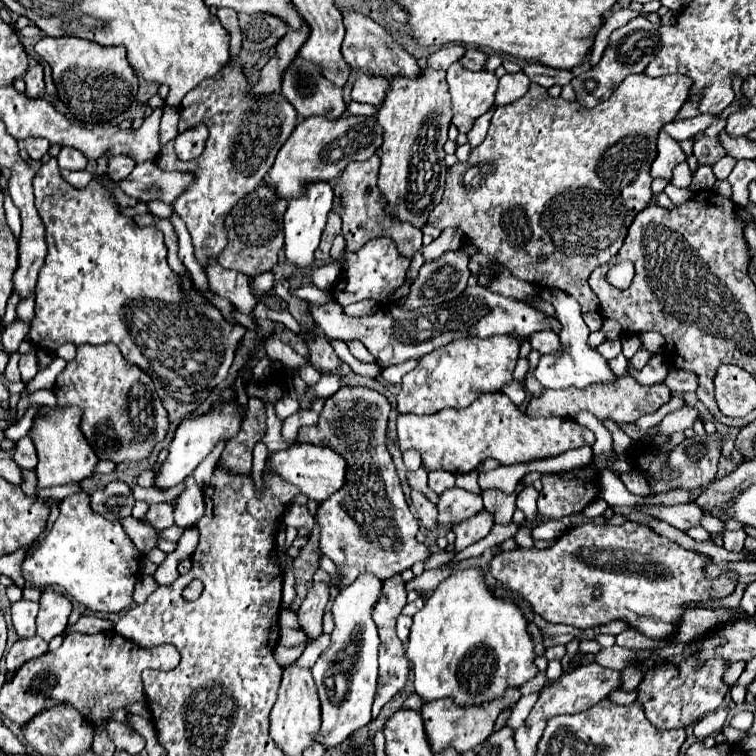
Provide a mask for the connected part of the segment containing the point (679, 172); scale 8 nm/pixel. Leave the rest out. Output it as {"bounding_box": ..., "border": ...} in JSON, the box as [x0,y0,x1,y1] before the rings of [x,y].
{"bounding_box":[672,161,693,188],"border":[[[686,161],[680,163],[673,170],[672,184],[681,187],[687,188],[690,186],[693,178],[693,172],[690,170]]]}

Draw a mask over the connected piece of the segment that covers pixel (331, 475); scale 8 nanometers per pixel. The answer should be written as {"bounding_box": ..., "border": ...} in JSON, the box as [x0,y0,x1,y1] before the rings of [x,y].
{"bounding_box":[267,443,347,503],"border":[[[293,443],[289,449],[273,453],[267,461],[267,467],[277,471],[285,481],[297,485],[301,493],[305,493],[309,499],[315,499],[319,503],[343,487],[347,473],[347,461],[343,461],[339,453],[333,453],[333,449],[329,447],[311,445],[311,443]]]}

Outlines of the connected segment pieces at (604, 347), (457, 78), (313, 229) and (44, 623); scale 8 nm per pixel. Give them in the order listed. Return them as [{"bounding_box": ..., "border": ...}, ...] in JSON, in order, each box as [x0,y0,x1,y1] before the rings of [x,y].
[{"bounding_box":[597,339,622,360],"border":[[[606,339],[598,348],[597,351],[607,360],[611,360],[619,355],[622,351],[621,339],[608,340]]]},{"bounding_box":[447,63,499,133],"border":[[[453,63],[447,69],[447,83],[451,89],[451,97],[453,97],[453,125],[457,127],[459,133],[469,133],[475,119],[481,117],[483,113],[487,113],[489,107],[493,105],[499,79],[491,71],[477,71],[475,73],[475,71],[469,71],[469,69]]]},{"bounding_box":[285,181,333,269],"border":[[[315,181],[305,187],[303,195],[289,199],[289,207],[285,211],[285,257],[301,269],[313,263],[313,253],[319,245],[319,237],[327,223],[331,203],[333,203],[333,191],[325,181]]]},{"bounding_box":[37,591,71,641],"border":[[[43,591],[37,613],[37,635],[41,635],[45,641],[51,641],[55,635],[61,635],[67,627],[69,613],[71,601],[61,591]]]}]

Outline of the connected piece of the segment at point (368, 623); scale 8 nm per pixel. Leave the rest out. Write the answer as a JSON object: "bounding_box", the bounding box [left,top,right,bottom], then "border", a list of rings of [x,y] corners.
{"bounding_box":[313,573,383,749],"border":[[[361,573],[351,585],[343,587],[333,601],[331,613],[335,629],[331,633],[331,645],[321,653],[313,665],[313,679],[319,689],[321,699],[321,729],[315,741],[333,749],[345,741],[355,729],[365,727],[371,721],[371,705],[377,687],[377,647],[379,635],[377,625],[371,617],[371,609],[383,589],[383,579],[373,573]]]}

